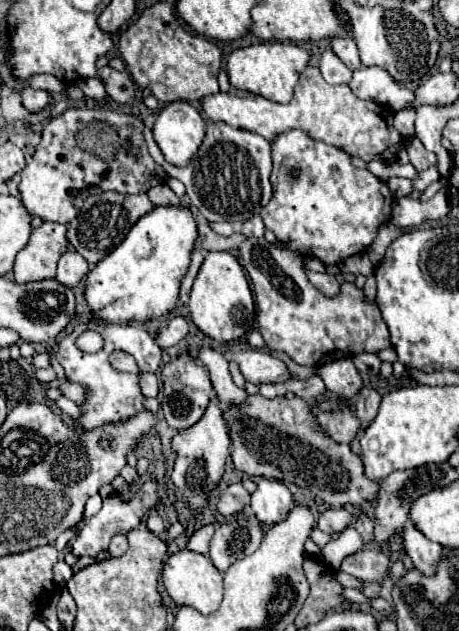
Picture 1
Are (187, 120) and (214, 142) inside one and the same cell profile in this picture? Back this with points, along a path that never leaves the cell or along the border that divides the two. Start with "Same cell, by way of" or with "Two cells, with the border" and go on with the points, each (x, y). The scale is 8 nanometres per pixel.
Two cells, with the border (151, 125), (153, 127), (154, 140), (166, 162), (174, 166), (184, 167), (197, 155), (198, 148), (200, 148), (204, 141), (208, 124)

